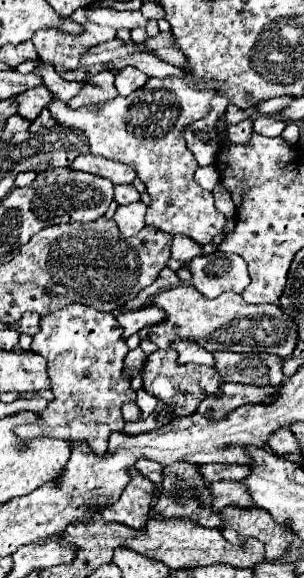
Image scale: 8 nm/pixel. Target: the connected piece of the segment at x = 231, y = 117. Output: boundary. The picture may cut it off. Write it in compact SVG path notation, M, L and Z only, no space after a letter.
M230 100L230 102L228 102L228 110L226 110L226 122L228 122L228 124L236 124L236 122L242 122L242 120L246 120L246 118L254 116L254 114L258 112L256 108L258 108L258 106L254 104L254 106L246 108L246 110L240 110L240 108L236 108L236 104Z

